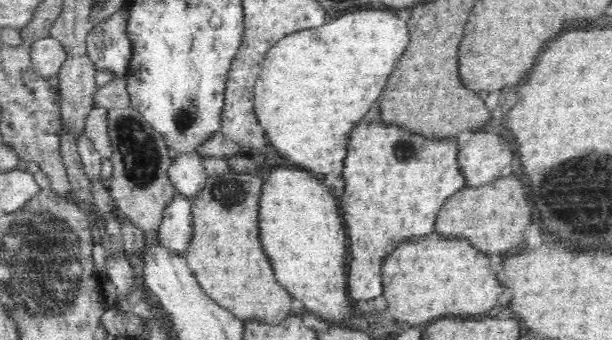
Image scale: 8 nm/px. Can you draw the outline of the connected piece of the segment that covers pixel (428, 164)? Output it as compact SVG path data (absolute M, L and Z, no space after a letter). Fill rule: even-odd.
M360 120L352 132L346 168L344 168L344 192L340 196L344 224L348 226L352 260L349 264L348 287L353 301L372 300L383 295L382 264L386 256L408 237L416 234L430 234L435 230L441 206L449 196L462 190L466 185L466 175L458 163L456 136L446 138L426 138L422 134L410 132L398 124L386 124L384 120Z

